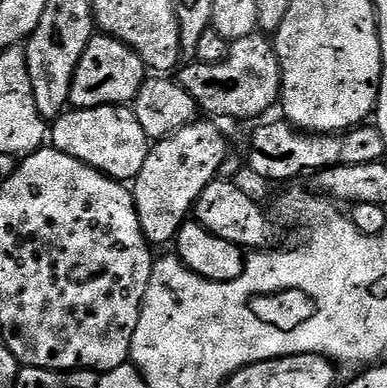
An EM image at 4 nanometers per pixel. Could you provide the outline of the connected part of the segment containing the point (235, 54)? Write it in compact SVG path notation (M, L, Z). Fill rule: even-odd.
M264 33L243 36L243 40L231 42L227 56L219 60L219 64L203 64L193 60L185 65L179 70L182 88L193 97L198 111L205 113L206 110L209 113L206 115L214 119L257 118L260 114L267 113L272 106L274 109L278 105L281 96L281 69L277 47Z

